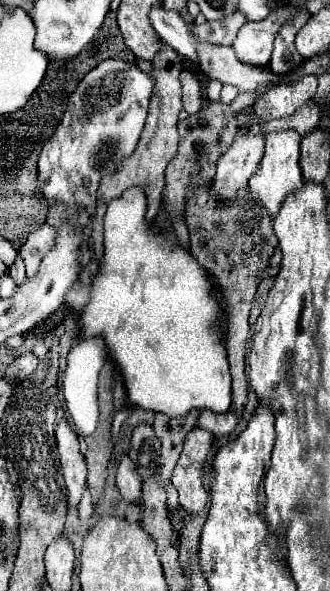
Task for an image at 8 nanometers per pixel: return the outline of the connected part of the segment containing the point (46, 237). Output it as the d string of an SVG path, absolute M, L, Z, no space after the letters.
M43 224L39 230L35 230L27 238L27 242L21 248L21 256L23 256L25 266L27 266L27 278L25 278L25 282L29 282L37 274L43 256L55 246L55 238L57 238L57 232L49 224Z

